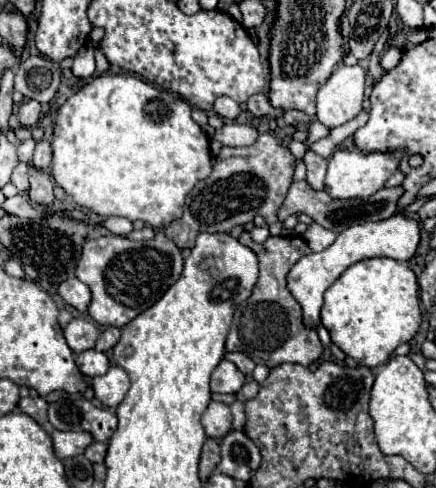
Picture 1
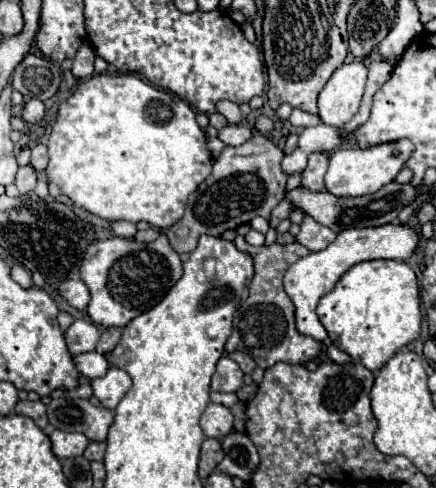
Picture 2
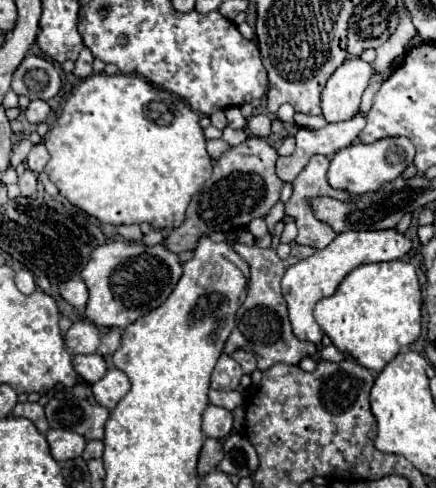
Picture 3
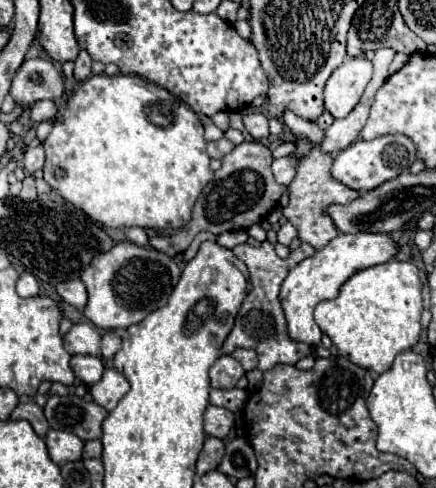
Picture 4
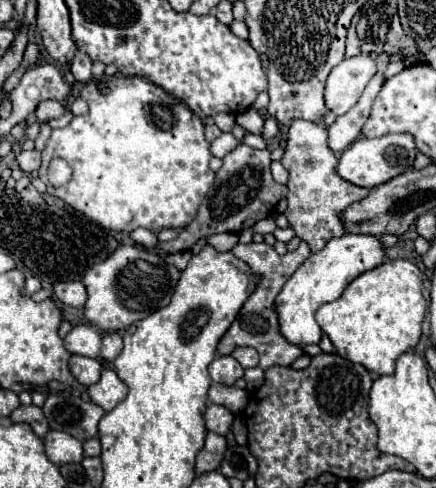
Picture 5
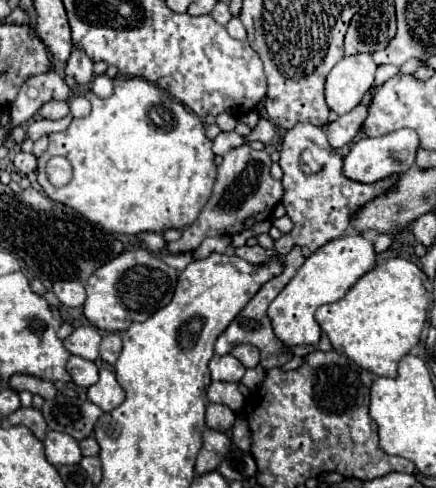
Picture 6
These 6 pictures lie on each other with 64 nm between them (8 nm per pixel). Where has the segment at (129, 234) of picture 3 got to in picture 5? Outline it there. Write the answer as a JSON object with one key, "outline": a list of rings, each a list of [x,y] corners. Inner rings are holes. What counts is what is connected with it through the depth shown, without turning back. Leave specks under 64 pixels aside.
{"outline":[[[136,228],[136,230],[132,230],[130,232],[130,238],[136,242],[136,244],[140,244],[140,246],[144,246],[144,248],[156,248],[156,236],[150,232],[150,230],[146,230],[146,228]]]}

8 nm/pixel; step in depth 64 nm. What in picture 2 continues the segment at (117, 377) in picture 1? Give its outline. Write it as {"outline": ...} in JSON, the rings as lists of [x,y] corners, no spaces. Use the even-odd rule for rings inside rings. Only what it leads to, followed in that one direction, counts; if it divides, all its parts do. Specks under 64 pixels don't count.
{"outline":[[[112,366],[106,372],[106,376],[92,380],[94,396],[110,410],[114,410],[118,406],[118,402],[124,398],[124,394],[130,390],[130,386],[132,386],[130,376],[122,368],[116,368],[116,366]]]}

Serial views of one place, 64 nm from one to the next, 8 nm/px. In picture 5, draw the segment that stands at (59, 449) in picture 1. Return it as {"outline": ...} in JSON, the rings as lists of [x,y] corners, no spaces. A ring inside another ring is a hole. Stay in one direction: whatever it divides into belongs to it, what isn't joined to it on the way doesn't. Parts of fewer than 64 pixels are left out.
{"outline":[[[50,430],[44,438],[46,444],[46,456],[54,464],[68,464],[68,462],[80,462],[82,456],[82,442],[78,442],[68,432]]]}

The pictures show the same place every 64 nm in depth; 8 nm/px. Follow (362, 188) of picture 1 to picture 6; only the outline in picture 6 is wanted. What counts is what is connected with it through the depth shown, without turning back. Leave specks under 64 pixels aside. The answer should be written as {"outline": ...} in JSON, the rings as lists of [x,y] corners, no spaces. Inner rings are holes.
{"outline":[[[410,128],[396,130],[396,132],[390,132],[390,134],[380,136],[380,138],[364,136],[350,146],[350,152],[342,160],[344,162],[342,170],[344,170],[344,176],[354,180],[354,182],[374,184],[374,182],[390,178],[394,174],[404,174],[414,164],[416,150],[418,150],[418,136]]]}

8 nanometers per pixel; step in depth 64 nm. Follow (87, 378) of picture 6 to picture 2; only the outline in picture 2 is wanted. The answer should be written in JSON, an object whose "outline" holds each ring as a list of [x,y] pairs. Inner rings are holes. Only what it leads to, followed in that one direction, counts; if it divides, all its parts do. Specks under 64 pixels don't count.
{"outline":[[[98,352],[78,354],[78,356],[74,356],[74,364],[80,370],[80,374],[84,374],[90,380],[104,376],[104,372],[108,370],[108,362],[106,362],[104,354],[98,354]]]}

